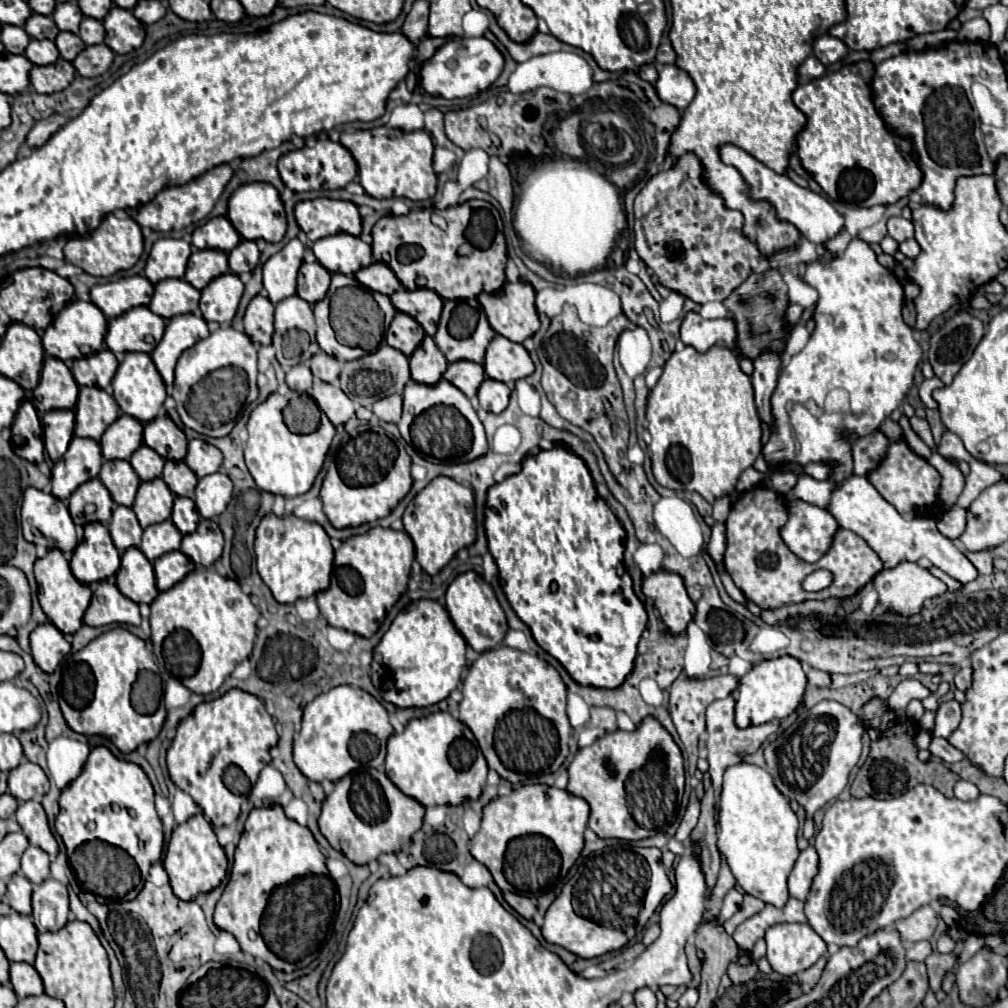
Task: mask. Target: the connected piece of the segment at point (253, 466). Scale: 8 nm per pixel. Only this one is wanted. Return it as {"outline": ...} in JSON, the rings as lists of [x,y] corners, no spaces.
{"outline":[[[272,393],[264,403],[252,409],[248,419],[248,441],[244,457],[246,467],[260,489],[284,497],[296,497],[306,493],[312,487],[316,475],[320,473],[334,437],[334,425],[322,413],[316,431],[306,435],[294,435],[286,427],[286,423],[282,423],[282,407],[286,407],[286,397],[282,397],[280,393]]]}

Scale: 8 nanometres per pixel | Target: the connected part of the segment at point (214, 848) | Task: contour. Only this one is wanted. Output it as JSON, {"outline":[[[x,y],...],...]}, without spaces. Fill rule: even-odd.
{"outline":[[[196,813],[182,825],[174,827],[170,843],[168,843],[168,851],[164,855],[164,869],[168,871],[172,891],[178,899],[192,901],[196,899],[198,893],[212,891],[224,879],[226,867],[228,867],[226,853],[220,847],[210,821],[206,821],[202,813]]]}

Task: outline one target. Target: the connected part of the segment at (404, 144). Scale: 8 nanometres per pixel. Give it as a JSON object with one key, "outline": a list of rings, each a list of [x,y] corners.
{"outline":[[[376,127],[370,131],[342,133],[340,143],[352,153],[358,163],[358,183],[364,191],[376,199],[388,197],[406,197],[412,201],[430,199],[436,193],[436,173],[432,169],[432,151],[434,143],[428,131],[418,129],[412,133]]]}

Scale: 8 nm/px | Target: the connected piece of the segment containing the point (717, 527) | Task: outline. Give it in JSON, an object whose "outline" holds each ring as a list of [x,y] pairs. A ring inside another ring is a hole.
{"outline":[[[714,523],[712,537],[710,537],[710,545],[708,545],[708,553],[712,555],[714,563],[720,563],[724,551],[726,551],[726,531],[724,531],[724,525]]]}

